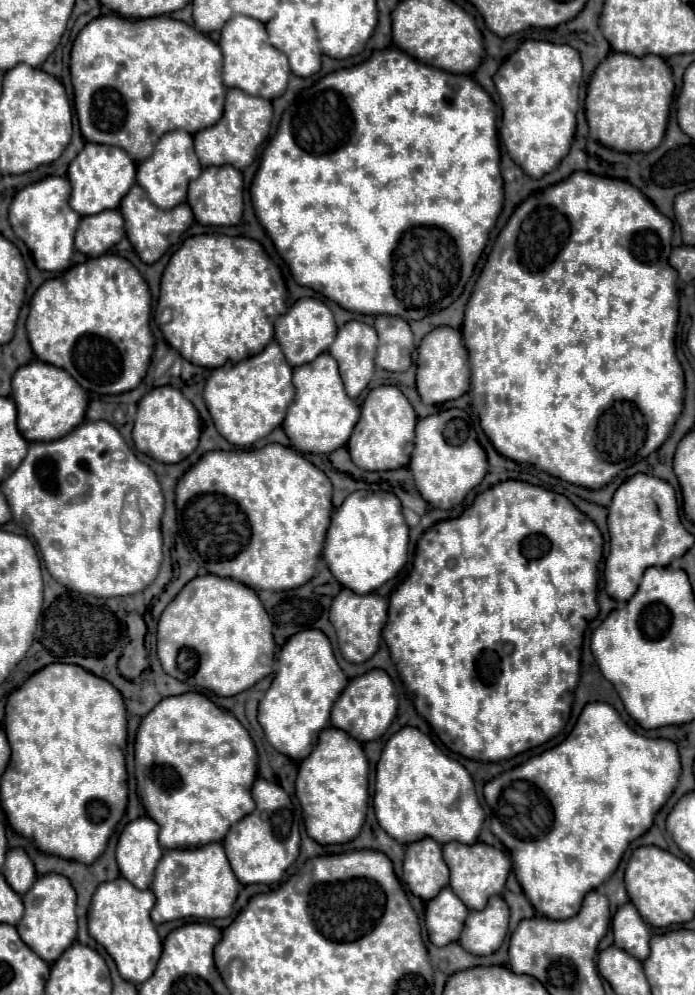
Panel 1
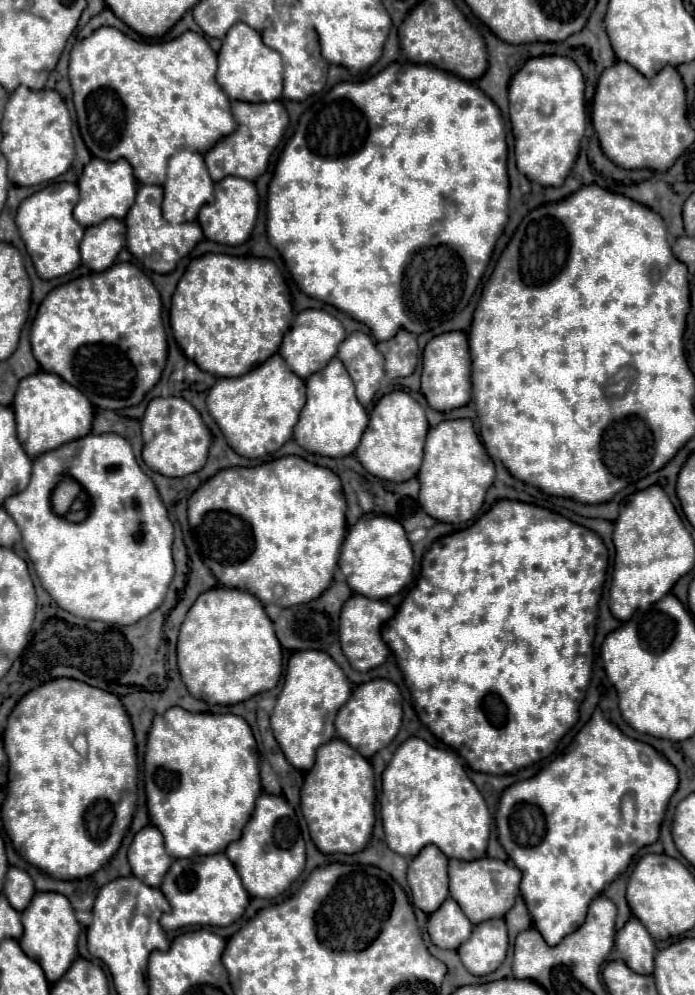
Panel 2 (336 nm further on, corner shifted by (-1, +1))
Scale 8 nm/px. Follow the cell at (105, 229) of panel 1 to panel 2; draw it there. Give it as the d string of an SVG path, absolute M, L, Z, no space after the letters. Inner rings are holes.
M106 219L96 227L88 227L80 243L82 263L92 271L104 271L114 265L124 247L124 221Z

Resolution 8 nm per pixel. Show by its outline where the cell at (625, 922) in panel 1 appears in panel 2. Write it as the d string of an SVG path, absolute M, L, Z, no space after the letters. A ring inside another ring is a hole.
M632 917L616 935L616 949L624 963L640 975L652 975L656 943L648 935L646 927Z

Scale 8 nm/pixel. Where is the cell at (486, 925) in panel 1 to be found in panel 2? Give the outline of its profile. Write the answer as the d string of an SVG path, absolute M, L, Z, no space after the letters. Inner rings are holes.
M490 919L488 923L480 923L480 927L474 927L470 939L458 947L458 955L472 975L482 977L502 965L506 949L508 933L504 919Z

